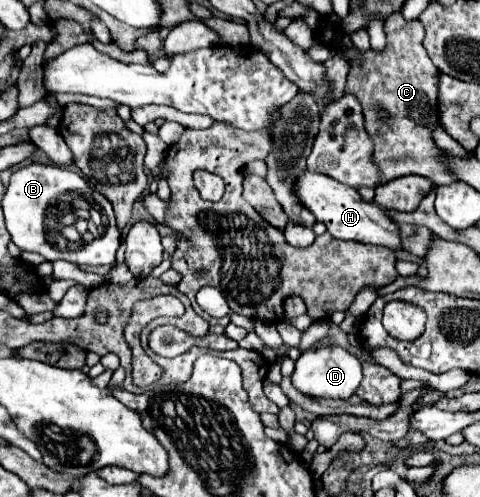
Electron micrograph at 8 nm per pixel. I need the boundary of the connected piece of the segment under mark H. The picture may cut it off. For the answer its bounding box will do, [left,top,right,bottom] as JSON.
[293,170,399,250]

